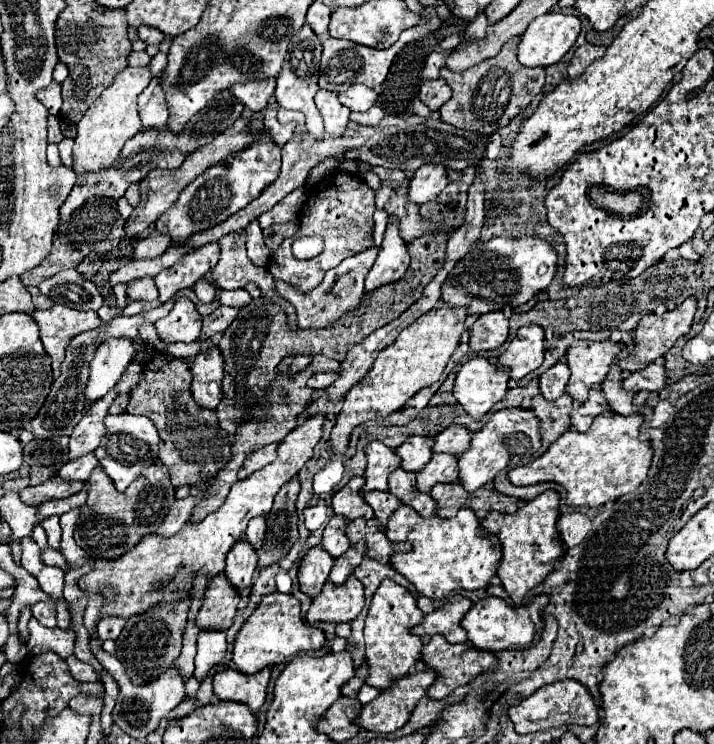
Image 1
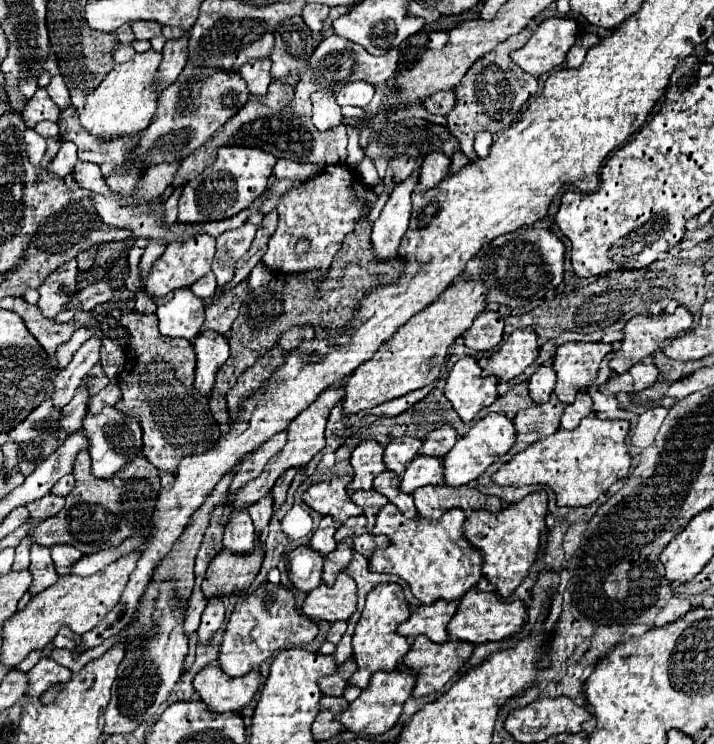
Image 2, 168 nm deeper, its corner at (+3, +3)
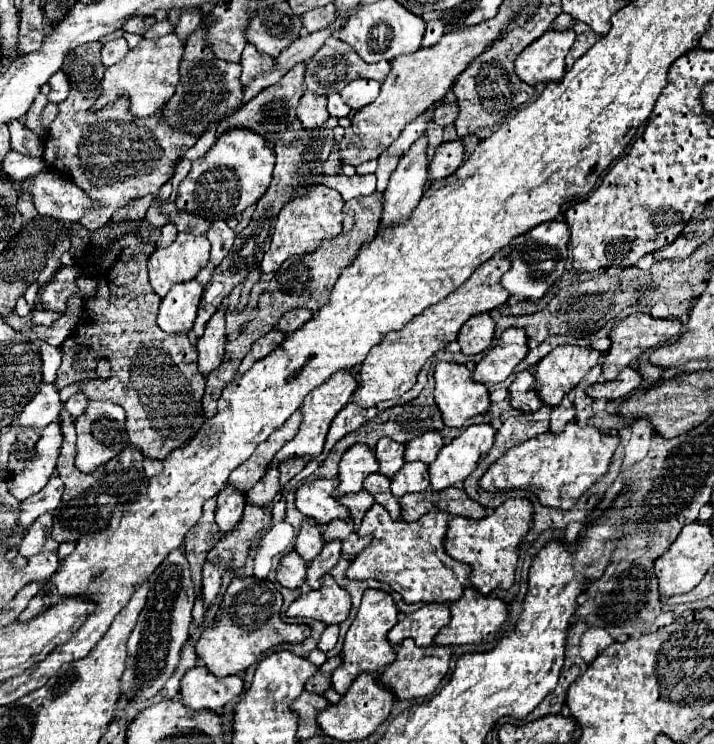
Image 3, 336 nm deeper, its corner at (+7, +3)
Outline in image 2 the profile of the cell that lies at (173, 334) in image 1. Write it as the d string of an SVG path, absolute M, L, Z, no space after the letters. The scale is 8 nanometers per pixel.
M191 288L175 290L173 298L165 304L157 306L159 332L169 338L185 338L193 340L201 332L205 306L199 296L191 292Z

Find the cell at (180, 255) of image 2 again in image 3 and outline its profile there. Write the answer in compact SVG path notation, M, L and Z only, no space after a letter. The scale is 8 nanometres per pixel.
M179 232L169 248L157 248L147 262L149 284L157 296L167 296L173 284L193 280L209 262L209 240Z

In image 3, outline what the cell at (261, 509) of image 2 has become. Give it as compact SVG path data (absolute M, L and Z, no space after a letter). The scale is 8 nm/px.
M271 468L271 470L245 494L245 498L247 498L247 502L253 504L253 506L267 508L267 506L273 502L273 498L275 498L277 492L279 492L279 472L277 472L277 468Z

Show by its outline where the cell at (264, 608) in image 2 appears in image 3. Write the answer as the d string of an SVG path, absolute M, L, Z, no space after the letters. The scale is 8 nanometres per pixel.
M233 578L225 598L221 602L215 624L207 628L195 644L199 658L205 662L207 670L215 676L231 676L245 672L253 662L257 662L265 650L287 644L303 642L311 628L307 624L287 624L281 620L283 596L269 580L251 578Z

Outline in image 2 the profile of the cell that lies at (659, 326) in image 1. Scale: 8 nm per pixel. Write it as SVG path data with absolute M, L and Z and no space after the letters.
M679 306L673 314L661 312L661 314L655 314L655 316L647 316L647 314L633 316L633 318L625 324L625 328L623 328L625 338L623 338L623 342L621 342L619 352L617 352L617 354L613 356L613 360L609 362L611 370L617 372L617 374L625 374L633 364L637 364L637 362L649 358L649 356L651 356L655 350L659 350L665 342L669 342L669 340L677 338L679 334L687 332L687 330L691 328L691 322L693 322L693 316L691 316L689 310L683 308L683 306Z

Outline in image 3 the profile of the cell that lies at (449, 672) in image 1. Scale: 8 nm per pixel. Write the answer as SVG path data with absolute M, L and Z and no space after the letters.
M413 638L403 640L397 646L397 658L395 662L379 676L379 682L389 686L397 700L413 700L413 698L421 698L427 694L433 694L435 688L439 686L439 682L443 680L443 676L449 670L449 662L451 662L451 648L449 646L429 646L429 648L419 648Z

